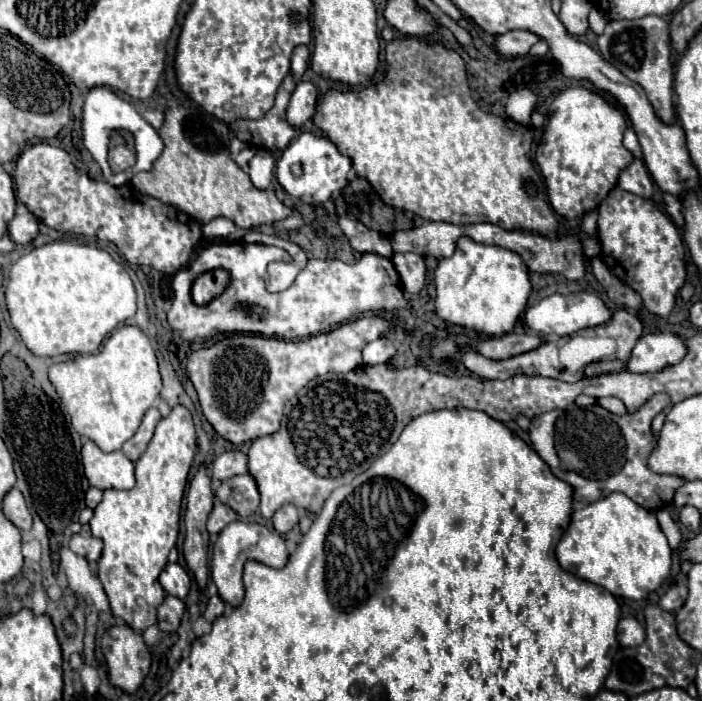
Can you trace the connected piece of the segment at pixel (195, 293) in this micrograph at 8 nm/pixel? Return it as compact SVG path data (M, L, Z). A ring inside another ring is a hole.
M216 269L202 273L192 285L191 295L194 303L198 305L210 303L214 297L218 297L226 289L229 282L230 275L225 270Z

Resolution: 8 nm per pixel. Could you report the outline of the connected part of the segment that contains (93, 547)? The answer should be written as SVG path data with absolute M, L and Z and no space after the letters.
M74 535L70 539L70 549L84 557L92 567L98 563L100 555L102 555L102 541L96 537L82 537L82 535Z

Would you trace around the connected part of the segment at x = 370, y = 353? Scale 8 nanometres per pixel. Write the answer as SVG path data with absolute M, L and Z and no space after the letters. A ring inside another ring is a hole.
M380 337L372 343L368 343L362 351L362 359L364 365L380 365L380 363L388 363L392 357L396 355L396 347L388 337Z

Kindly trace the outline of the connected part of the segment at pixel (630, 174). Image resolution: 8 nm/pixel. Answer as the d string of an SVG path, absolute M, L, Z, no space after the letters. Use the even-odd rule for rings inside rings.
M634 159L618 177L618 187L638 197L650 199L654 193L654 181L642 159Z

